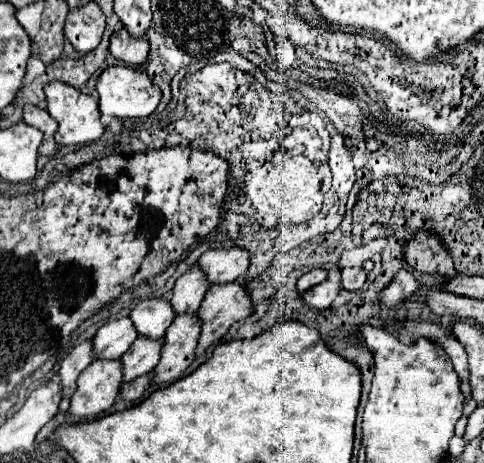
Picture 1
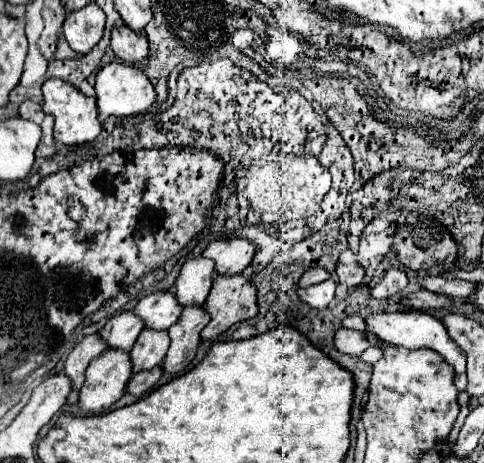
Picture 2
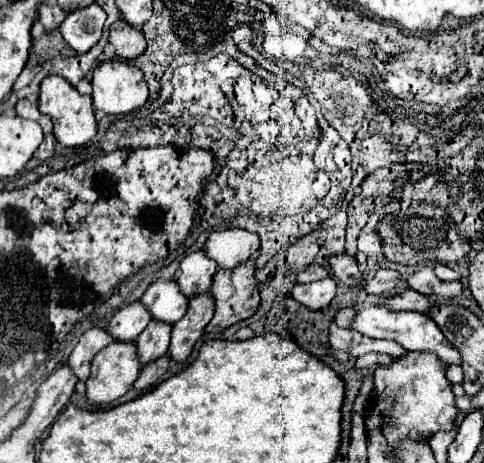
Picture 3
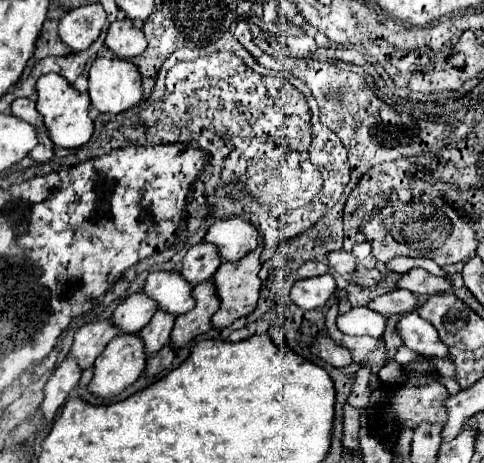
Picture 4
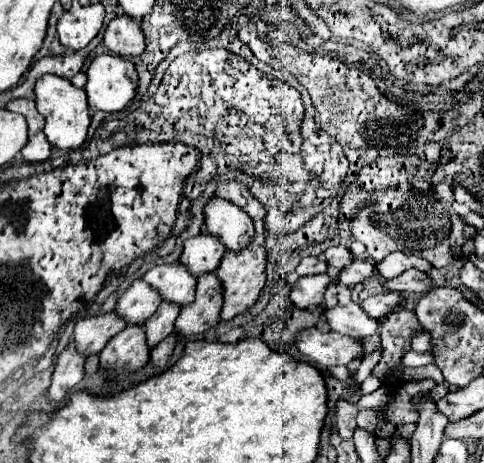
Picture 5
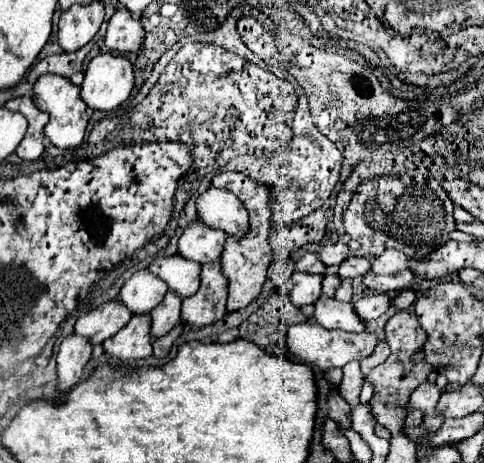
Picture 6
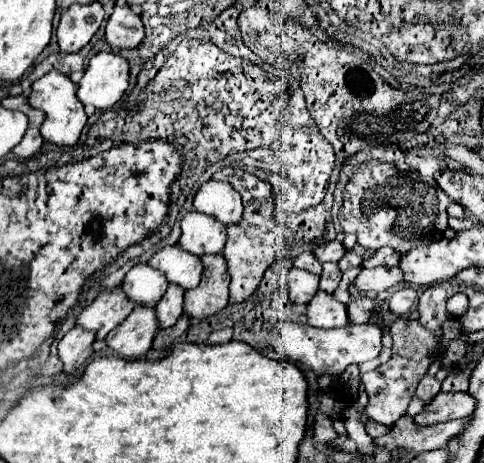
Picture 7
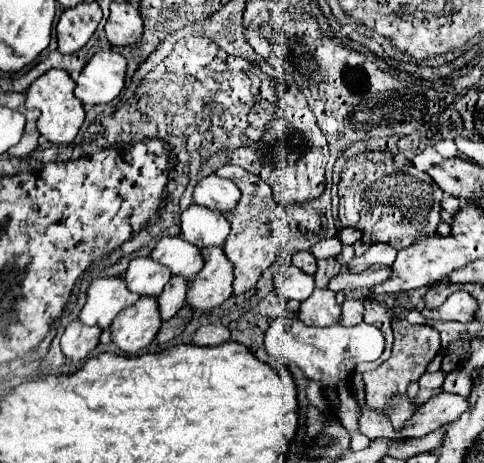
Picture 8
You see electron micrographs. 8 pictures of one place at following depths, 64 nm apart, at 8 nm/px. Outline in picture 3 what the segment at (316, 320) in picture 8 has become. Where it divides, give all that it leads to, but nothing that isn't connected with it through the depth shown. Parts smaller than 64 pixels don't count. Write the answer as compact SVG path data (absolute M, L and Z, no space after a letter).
M380 306L360 308L360 310L356 310L356 316L350 322L350 328L364 336L370 336L370 338L394 340L400 346L404 346L406 350L432 352L446 364L460 364L460 354L456 352L456 348L452 348L452 344L448 344L448 340L444 340L440 328L432 322L432 318L428 318L420 312L390 312L388 308L380 308Z

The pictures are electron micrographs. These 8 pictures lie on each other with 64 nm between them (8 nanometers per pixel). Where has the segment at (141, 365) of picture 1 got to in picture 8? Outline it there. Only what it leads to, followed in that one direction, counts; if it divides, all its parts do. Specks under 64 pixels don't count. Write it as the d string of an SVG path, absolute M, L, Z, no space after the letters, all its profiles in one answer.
M172 276L168 284L164 286L164 292L158 296L160 304L160 314L164 320L170 320L176 316L176 312L186 304L186 292L188 292L188 282L180 280L180 276Z

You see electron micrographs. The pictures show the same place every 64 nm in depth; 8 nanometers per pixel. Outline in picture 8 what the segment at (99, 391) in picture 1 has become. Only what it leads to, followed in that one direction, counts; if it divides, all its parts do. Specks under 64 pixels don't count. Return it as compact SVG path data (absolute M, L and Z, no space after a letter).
M140 296L132 308L124 308L112 322L112 342L126 354L138 354L156 338L160 324L156 298Z

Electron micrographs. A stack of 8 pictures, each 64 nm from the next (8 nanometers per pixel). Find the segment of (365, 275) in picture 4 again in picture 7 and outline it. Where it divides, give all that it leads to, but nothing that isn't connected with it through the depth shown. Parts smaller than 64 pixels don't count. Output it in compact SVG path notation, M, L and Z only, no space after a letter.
M348 250L344 256L342 256L342 260L338 262L340 264L340 270L344 272L344 270L348 270L348 268L354 268L354 266L360 266L362 264L362 256L358 256L356 252L352 252L352 250Z

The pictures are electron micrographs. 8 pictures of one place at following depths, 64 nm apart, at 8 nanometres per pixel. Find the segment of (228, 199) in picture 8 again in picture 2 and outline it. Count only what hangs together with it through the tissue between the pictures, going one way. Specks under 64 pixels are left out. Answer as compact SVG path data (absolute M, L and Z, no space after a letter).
M216 238L202 252L216 262L216 274L240 274L256 254L256 242L248 238Z

